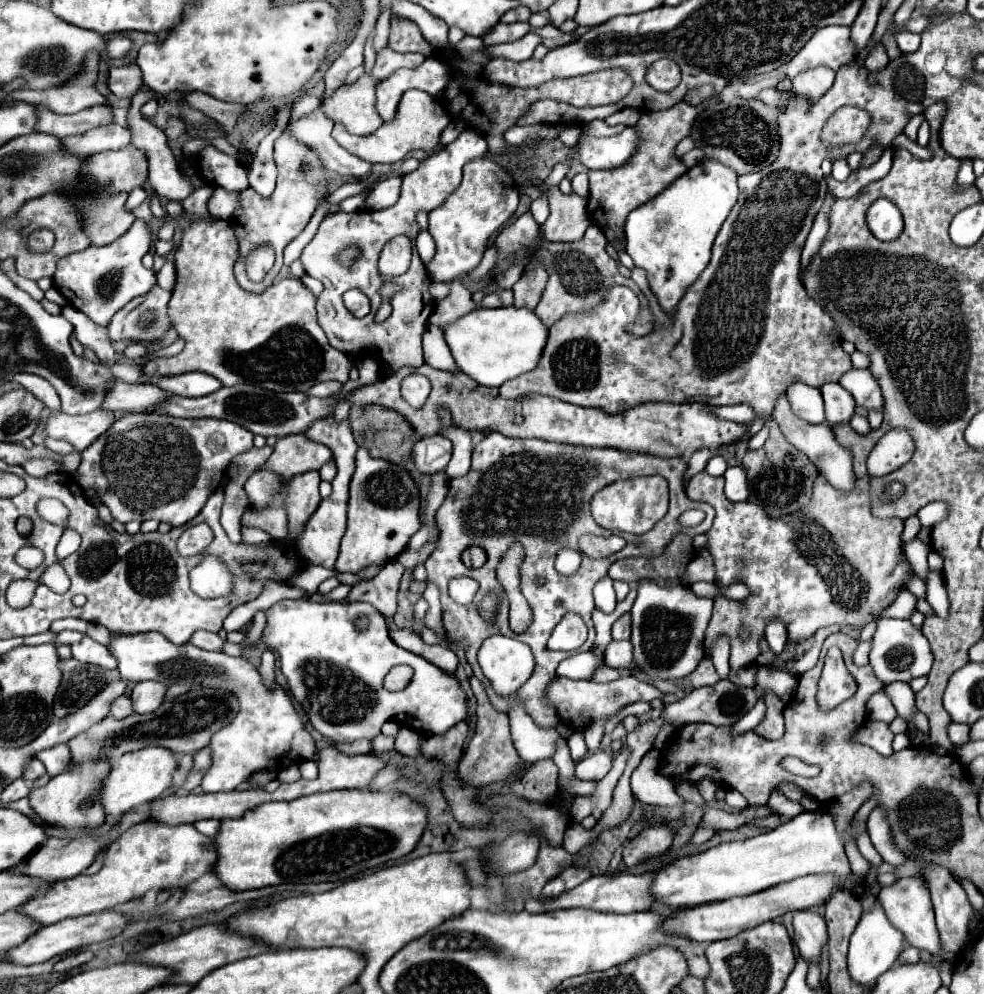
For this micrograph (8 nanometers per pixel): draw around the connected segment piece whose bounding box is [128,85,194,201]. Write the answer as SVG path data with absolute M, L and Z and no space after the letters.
M144 85L144 87L134 95L134 99L132 99L132 105L130 105L130 111L128 111L128 129L130 129L132 139L134 139L132 145L138 147L138 149L142 149L142 151L146 151L146 155L148 155L148 171L150 171L150 177L148 177L148 179L150 179L154 191L156 191L158 195L168 197L170 201L182 201L182 199L186 199L186 197L194 191L194 187L190 185L190 181L188 181L186 177L180 175L180 171L178 171L178 167L176 167L176 157L174 157L174 153L170 151L170 147L166 145L166 135L164 135L164 131L160 131L158 127L154 127L148 119L144 119L144 117L140 115L140 107L142 107L144 103L148 103L150 99L156 99L156 97L154 97L152 89L146 87L146 85Z

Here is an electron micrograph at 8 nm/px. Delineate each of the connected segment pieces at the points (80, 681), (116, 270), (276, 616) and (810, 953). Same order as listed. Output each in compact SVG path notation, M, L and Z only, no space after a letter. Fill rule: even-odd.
M76 659L60 661L62 683L54 701L54 715L58 719L76 713L92 697L96 697L110 681L120 679L118 671L106 671L98 665L86 665Z
M140 219L118 237L118 241L104 247L88 247L84 251L72 253L66 259L58 261L58 269L54 273L54 287L70 299L70 305L82 311L96 325L108 325L116 311L120 311L134 297L146 295L156 285L156 273L142 265L142 257L148 253L152 243L148 225Z
M284 599L266 611L266 619L268 623L262 639L270 649L278 653L280 669L288 679L290 693L298 703L302 703L312 727L324 737L332 739L334 743L354 743L358 739L372 741L380 733L380 727L386 721L408 725L423 736L428 736L442 735L450 727L466 719L466 713L468 713L466 693L460 687L458 679L438 669L436 665L428 663L424 657L418 657L394 645L394 641L390 641L388 637L386 619L370 603L344 603L344 601L322 603L322 601L308 601L308 599L298 599L298 601ZM360 615L366 615L370 619L370 625L366 631L354 629L354 619ZM396 665L410 665L414 669L414 677L406 685L406 689L398 693L390 693L384 689L382 681L386 673Z
M796 911L794 913L794 943L798 953L806 959L808 965L822 961L822 951L828 943L828 931L824 917L814 911Z

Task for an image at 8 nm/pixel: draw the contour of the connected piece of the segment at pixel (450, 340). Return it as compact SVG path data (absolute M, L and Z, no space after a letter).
M478 307L444 327L446 343L462 373L486 387L500 387L504 381L514 379L538 365L538 357L546 345L548 329L526 307Z

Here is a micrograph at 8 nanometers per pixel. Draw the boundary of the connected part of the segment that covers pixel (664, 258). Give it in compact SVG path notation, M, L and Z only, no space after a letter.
M716 159L688 169L652 201L636 207L626 221L628 255L648 273L652 293L664 311L674 311L682 293L710 261L710 249L738 199L738 173Z

